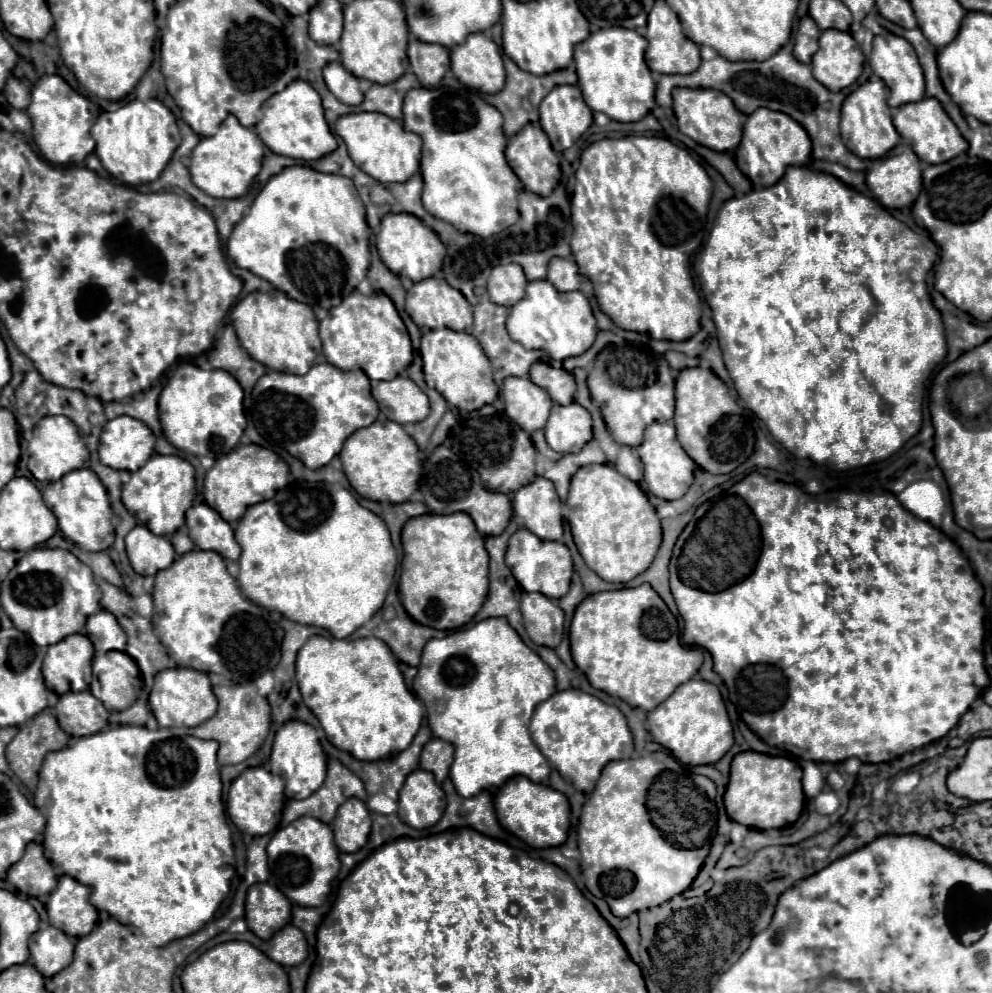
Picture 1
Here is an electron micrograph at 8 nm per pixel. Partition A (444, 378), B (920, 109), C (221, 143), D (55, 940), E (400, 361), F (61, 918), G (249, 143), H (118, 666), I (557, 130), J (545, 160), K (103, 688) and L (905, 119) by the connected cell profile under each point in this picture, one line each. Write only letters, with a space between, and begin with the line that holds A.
A
B L
C G
D
E
F
H K
I
J

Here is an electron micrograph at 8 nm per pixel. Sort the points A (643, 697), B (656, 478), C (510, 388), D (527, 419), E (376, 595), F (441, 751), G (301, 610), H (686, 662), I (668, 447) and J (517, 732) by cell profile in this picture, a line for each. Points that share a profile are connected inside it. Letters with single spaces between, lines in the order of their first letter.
A H
B I
C D
E G
F
J

